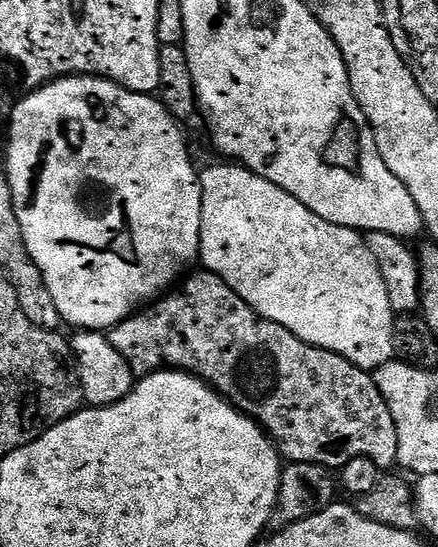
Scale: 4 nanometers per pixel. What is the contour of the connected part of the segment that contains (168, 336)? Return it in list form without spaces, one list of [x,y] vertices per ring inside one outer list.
[[[208,272],[200,273],[190,273],[180,285],[170,289],[160,300],[154,301],[136,314],[130,314],[118,326],[114,326],[112,330],[108,331],[107,336],[111,340],[111,344],[115,344],[115,348],[123,356],[123,360],[127,360],[127,364],[131,364],[134,375],[155,374],[158,370],[183,370],[187,374],[194,374],[196,378],[203,379],[222,398],[229,401],[236,410],[256,420],[258,426],[273,439],[273,443],[277,445],[277,451],[286,463],[302,462],[303,464],[319,464],[330,468],[340,468],[356,458],[370,458],[375,460],[375,464],[381,471],[392,471],[389,469],[394,469],[397,466],[397,457],[399,456],[399,432],[395,432],[395,420],[391,420],[391,408],[387,408],[387,400],[383,400],[383,392],[379,392],[372,373],[361,370],[335,352],[327,352],[323,348],[315,348],[311,344],[299,340],[299,336],[287,332],[287,328],[283,328],[283,324],[275,324],[256,314],[222,278]]]

